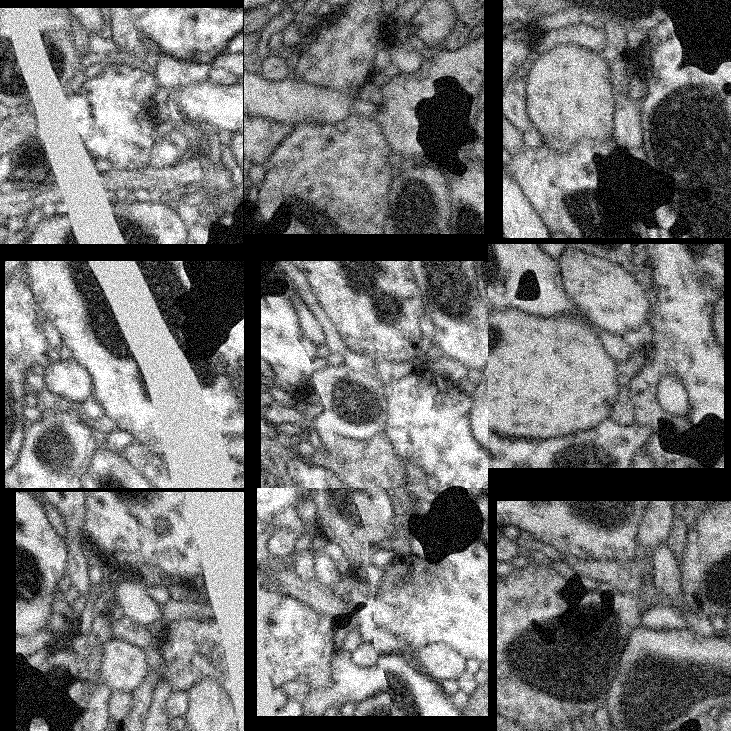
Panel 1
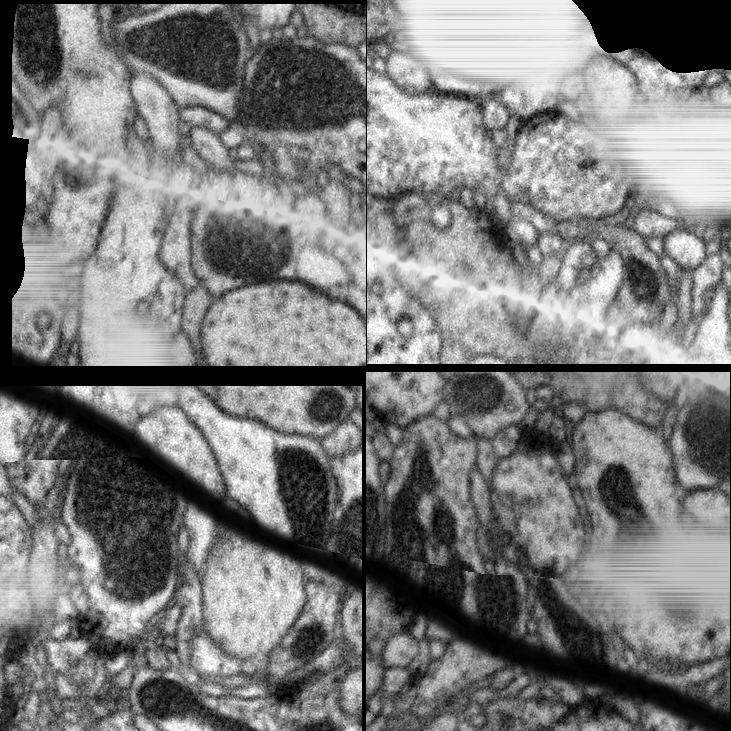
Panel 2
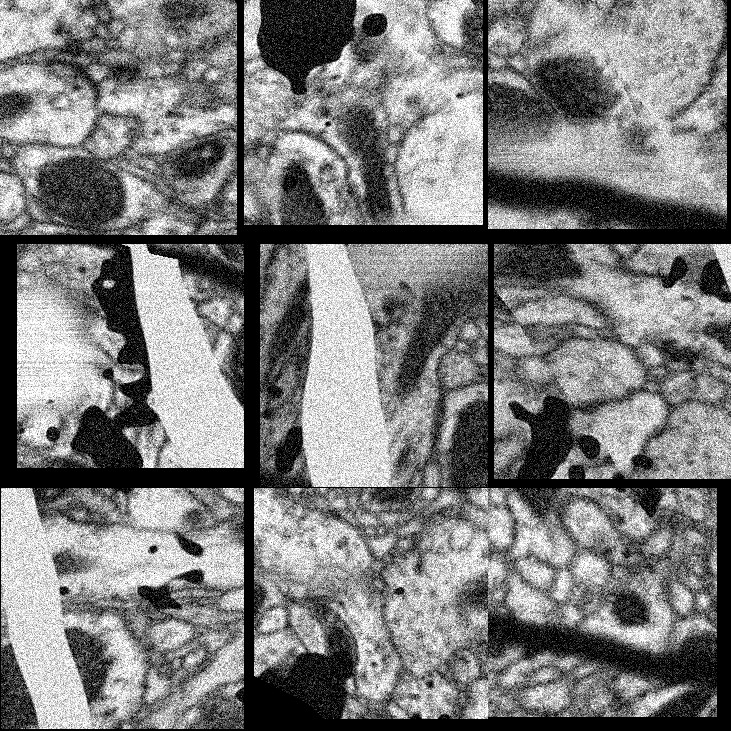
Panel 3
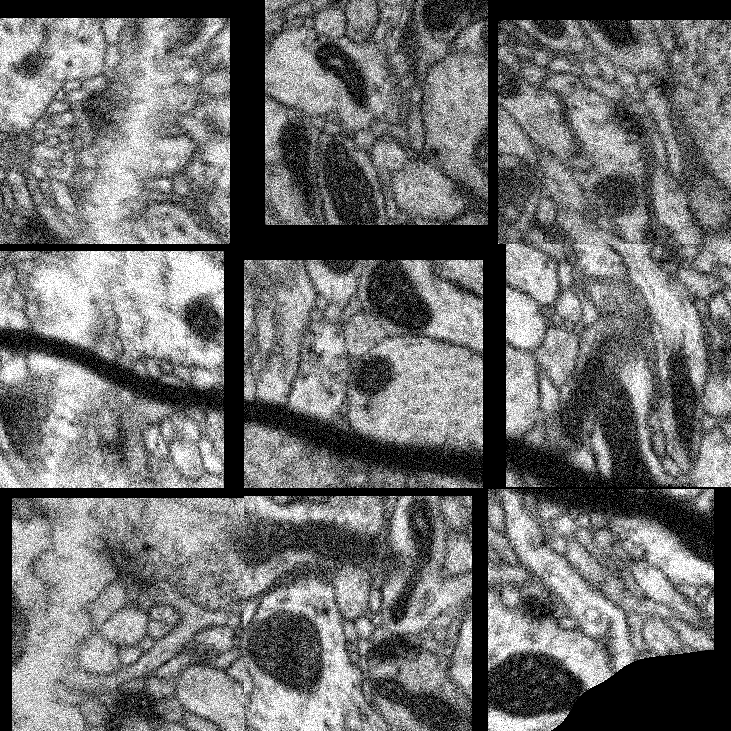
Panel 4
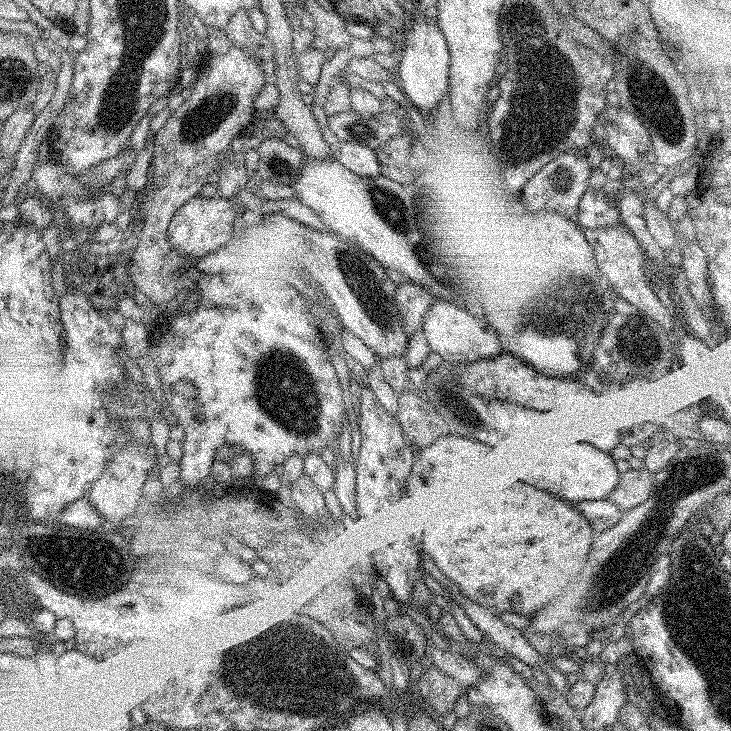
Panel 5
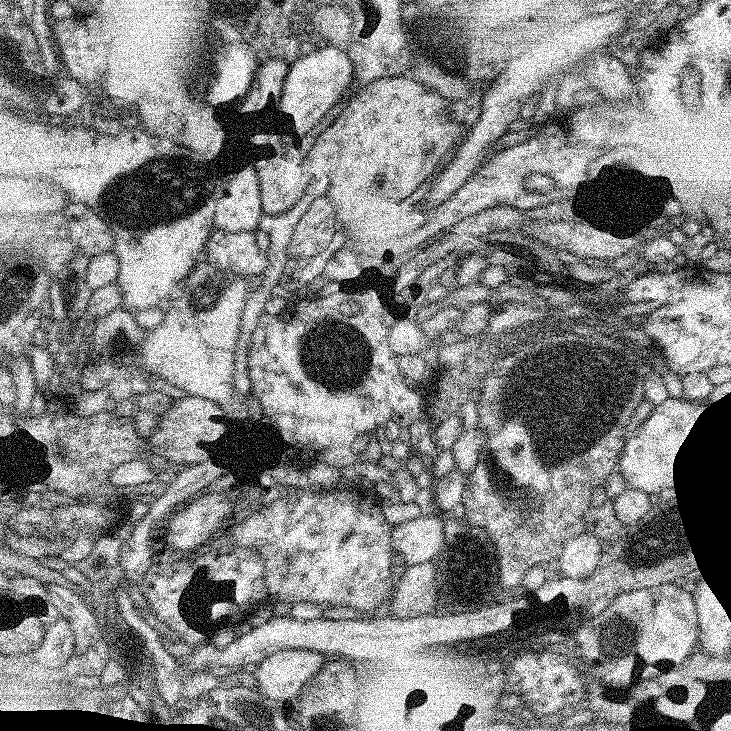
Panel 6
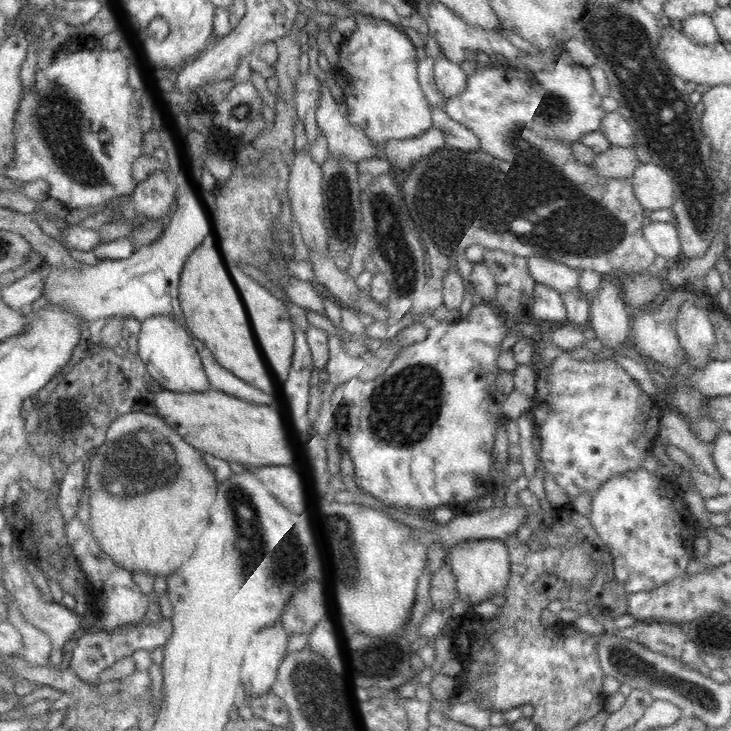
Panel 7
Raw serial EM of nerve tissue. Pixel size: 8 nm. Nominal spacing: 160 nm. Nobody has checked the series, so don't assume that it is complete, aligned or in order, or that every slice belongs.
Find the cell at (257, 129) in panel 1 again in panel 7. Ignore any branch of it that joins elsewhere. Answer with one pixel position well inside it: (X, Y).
(481, 569)

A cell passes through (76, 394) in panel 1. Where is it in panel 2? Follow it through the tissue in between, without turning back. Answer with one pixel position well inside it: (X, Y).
(713, 510)

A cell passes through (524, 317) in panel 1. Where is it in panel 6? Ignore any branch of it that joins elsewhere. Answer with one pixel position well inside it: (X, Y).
(372, 157)

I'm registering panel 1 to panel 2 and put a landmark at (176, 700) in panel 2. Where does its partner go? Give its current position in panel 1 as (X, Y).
(623, 8)

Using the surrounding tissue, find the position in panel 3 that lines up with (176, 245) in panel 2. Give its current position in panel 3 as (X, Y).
(96, 601)

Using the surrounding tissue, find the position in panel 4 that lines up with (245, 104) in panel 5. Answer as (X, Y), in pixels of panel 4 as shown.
(190, 41)

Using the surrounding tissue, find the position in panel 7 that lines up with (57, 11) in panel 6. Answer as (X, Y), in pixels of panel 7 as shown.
(81, 636)

